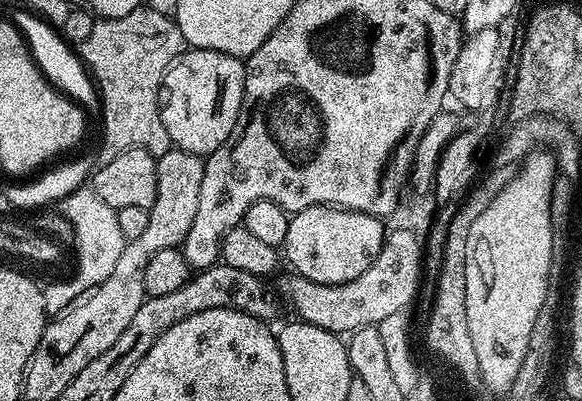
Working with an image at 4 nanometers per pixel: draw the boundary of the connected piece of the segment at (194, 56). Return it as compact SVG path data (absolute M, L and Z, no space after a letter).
M189 49L170 65L161 82L161 120L176 150L208 157L237 124L245 92L245 64L234 55Z

